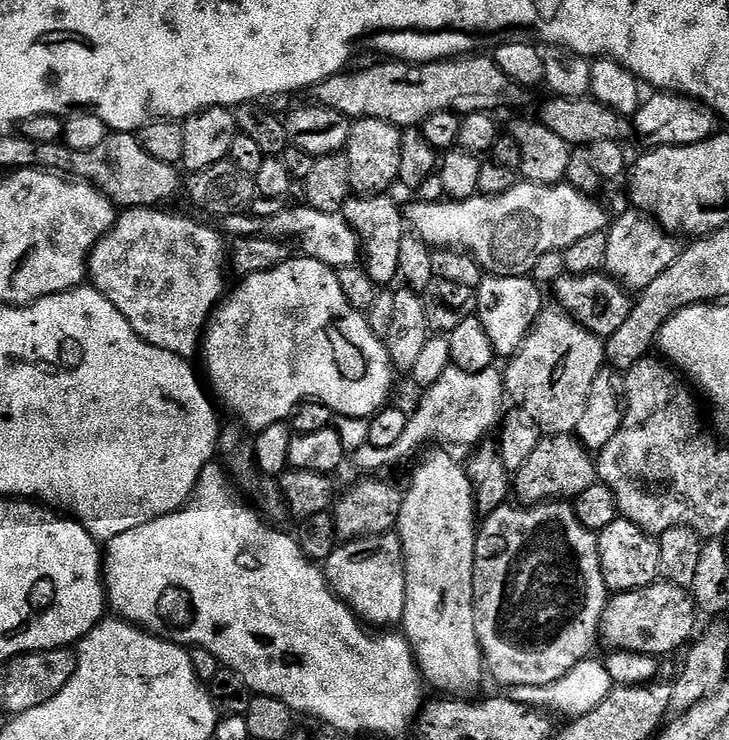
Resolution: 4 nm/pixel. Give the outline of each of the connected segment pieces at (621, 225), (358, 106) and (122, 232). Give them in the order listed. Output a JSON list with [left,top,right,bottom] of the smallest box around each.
[[603,210,682,294],[314,55,530,130],[88,208,226,358]]

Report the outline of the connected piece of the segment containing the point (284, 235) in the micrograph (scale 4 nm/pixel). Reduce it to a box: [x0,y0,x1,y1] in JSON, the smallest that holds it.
[221,204,362,270]

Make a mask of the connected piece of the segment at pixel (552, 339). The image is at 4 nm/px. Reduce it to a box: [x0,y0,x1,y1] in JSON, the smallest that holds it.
[503,306,606,436]

